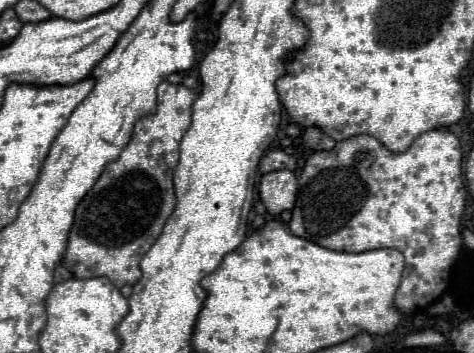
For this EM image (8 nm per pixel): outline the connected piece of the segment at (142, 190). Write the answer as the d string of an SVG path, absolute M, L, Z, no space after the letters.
M168 80L158 86L158 108L156 114L144 116L136 122L130 144L122 150L118 160L110 162L92 190L84 196L84 202L78 202L74 224L68 234L68 246L62 256L62 264L74 274L74 278L94 278L106 276L116 288L124 284L134 286L140 280L140 260L150 250L154 240L160 236L166 218L176 206L172 174L180 158L180 140L192 122L192 104L198 98L198 90L190 90L184 84L170 84Z

